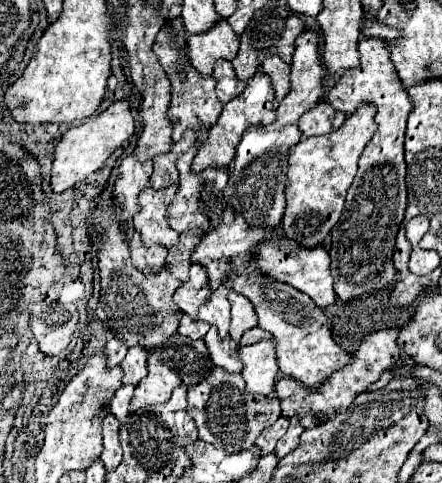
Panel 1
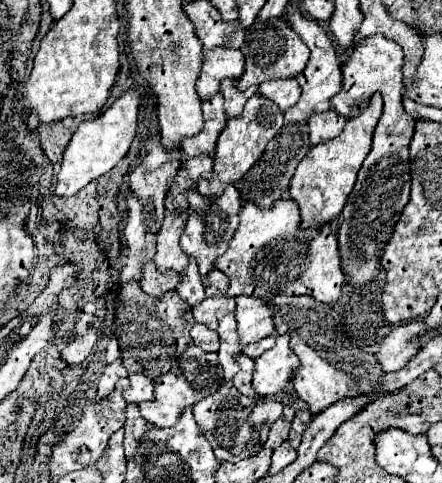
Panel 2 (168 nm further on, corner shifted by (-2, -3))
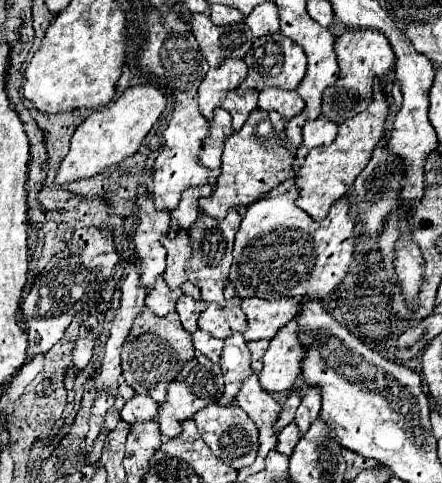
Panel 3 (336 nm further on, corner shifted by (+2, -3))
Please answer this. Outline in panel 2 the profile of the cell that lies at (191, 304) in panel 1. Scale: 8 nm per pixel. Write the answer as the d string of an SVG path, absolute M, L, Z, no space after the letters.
M214 270L208 274L206 280L206 298L192 308L192 314L196 322L206 324L210 330L218 328L218 322L222 316L236 312L236 302L230 298L228 292L228 276L220 270Z

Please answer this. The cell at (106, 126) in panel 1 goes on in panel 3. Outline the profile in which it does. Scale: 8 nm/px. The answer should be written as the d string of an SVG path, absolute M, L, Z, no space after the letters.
M142 84L142 86L132 86L122 92L122 96L114 102L110 102L110 108L102 108L92 112L74 132L70 140L70 152L62 160L58 174L56 174L56 184L64 186L76 180L90 178L104 168L122 162L124 158L132 156L138 146L142 144L144 136L150 132L154 122L160 118L162 110L166 108L166 100L162 92L152 86L152 84Z

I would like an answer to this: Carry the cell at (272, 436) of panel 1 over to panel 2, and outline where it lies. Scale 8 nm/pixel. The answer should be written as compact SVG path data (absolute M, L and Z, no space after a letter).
M284 406L282 416L270 428L270 434L268 434L268 440L266 440L264 448L276 450L284 440L288 440L288 430L290 430L290 424L292 424L294 414L296 414L296 410L292 406Z

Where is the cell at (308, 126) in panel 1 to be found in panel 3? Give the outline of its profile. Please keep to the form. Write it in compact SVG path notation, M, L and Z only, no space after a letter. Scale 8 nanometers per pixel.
M318 116L316 120L306 122L304 128L302 128L302 132L304 132L304 146L306 146L308 150L312 150L312 148L316 148L316 146L330 144L330 142L336 138L338 124L326 120L324 116Z

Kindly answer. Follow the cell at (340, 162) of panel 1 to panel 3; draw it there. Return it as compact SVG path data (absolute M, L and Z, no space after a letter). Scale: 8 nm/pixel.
M376 82L370 106L364 112L356 114L354 118L344 120L340 124L338 136L334 138L332 144L318 146L318 148L312 148L308 152L308 156L304 160L304 166L298 170L294 182L298 186L298 200L296 200L296 204L312 220L326 218L330 206L350 192L356 176L368 164L368 160L372 156L372 150L386 136L386 116L388 114L390 114L390 106L388 106L386 94L382 92L382 86Z

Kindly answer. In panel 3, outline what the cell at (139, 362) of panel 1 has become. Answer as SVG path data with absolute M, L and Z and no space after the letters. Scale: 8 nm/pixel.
M134 394L122 408L122 420L128 424L140 420L154 420L158 414L158 404L148 394Z

